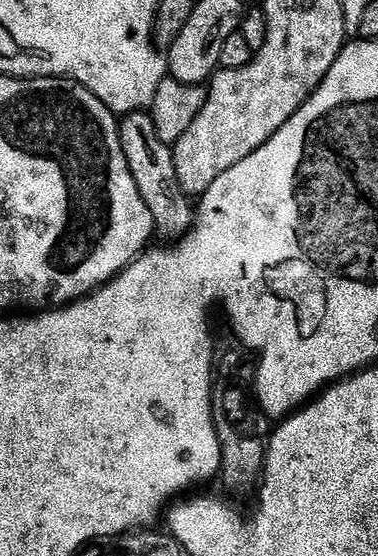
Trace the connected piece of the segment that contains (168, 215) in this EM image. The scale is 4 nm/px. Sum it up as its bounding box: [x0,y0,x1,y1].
[120,113,195,240]

